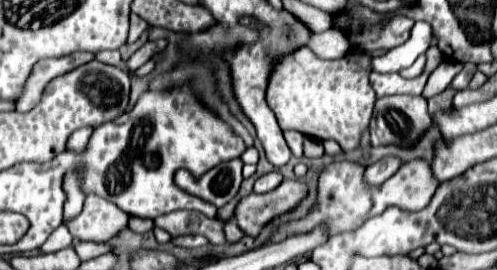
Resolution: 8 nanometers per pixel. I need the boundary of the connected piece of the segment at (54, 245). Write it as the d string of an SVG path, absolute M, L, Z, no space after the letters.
M61 224L47 240L45 244L41 246L41 252L55 252L55 250L61 250L61 248L67 248L71 246L71 234L67 230L67 226Z

